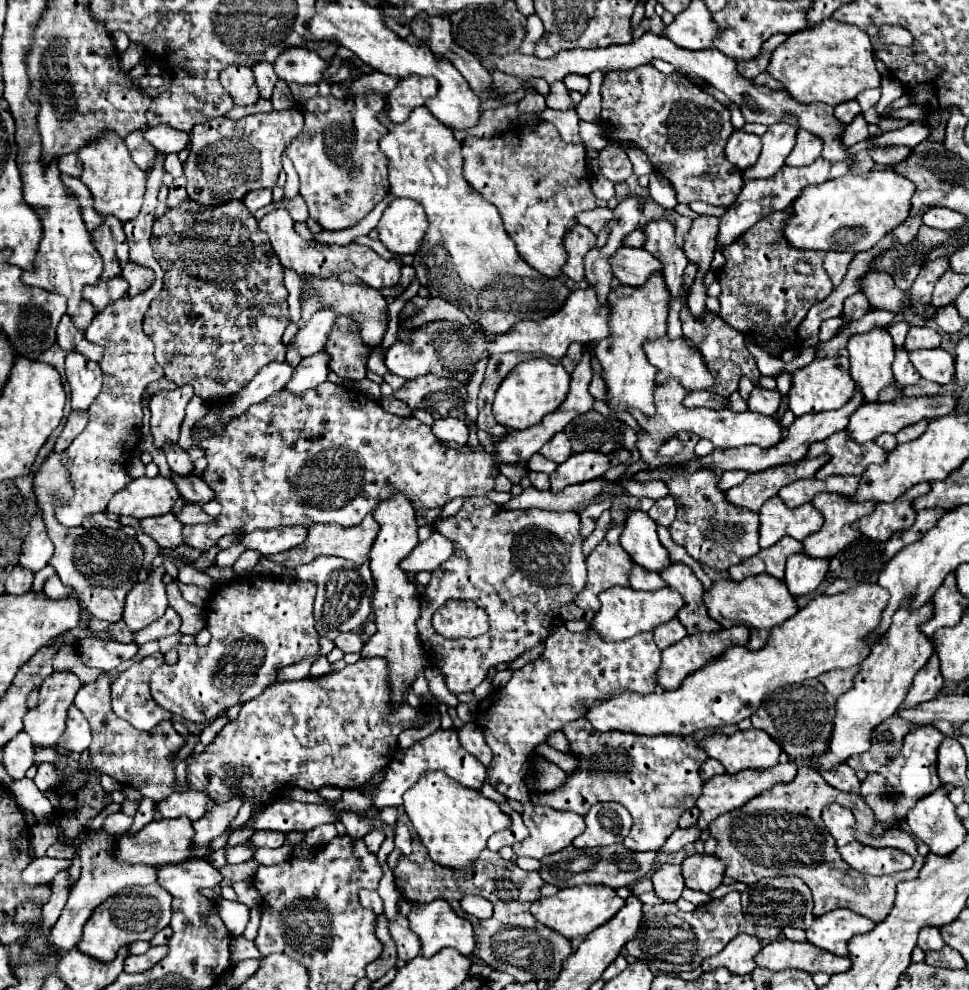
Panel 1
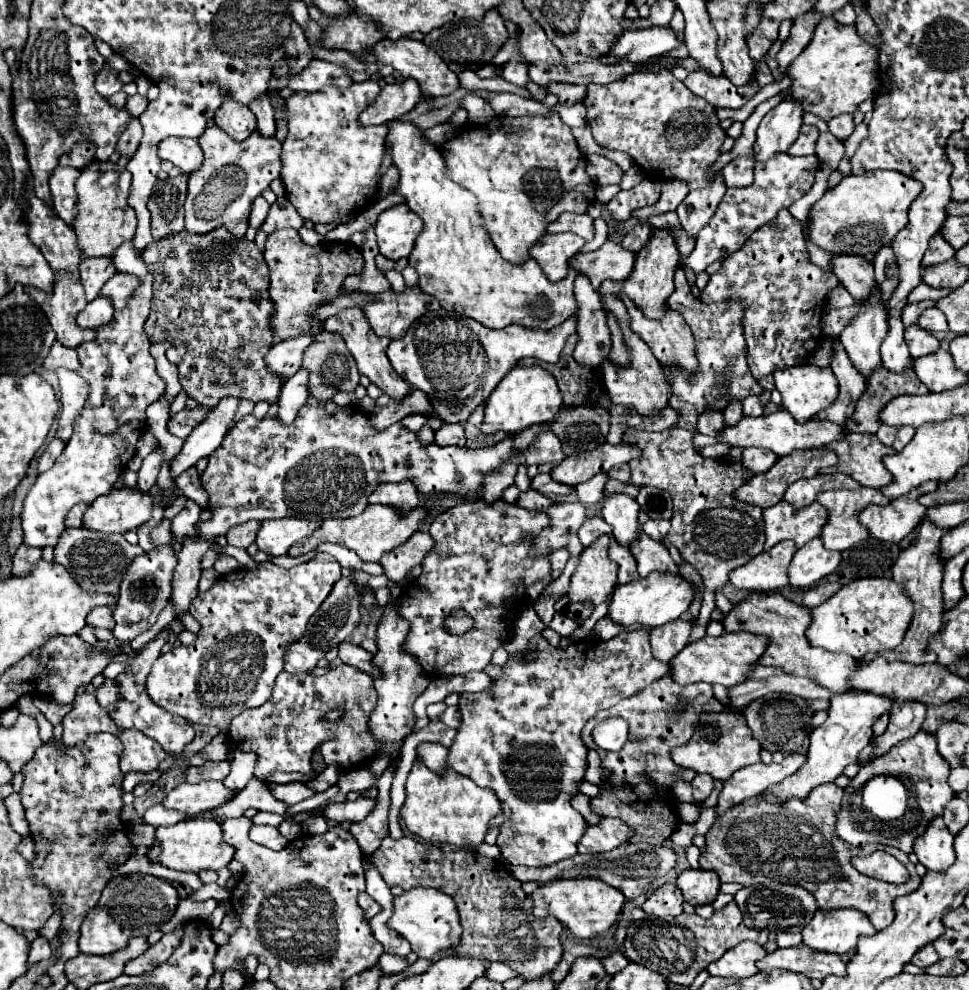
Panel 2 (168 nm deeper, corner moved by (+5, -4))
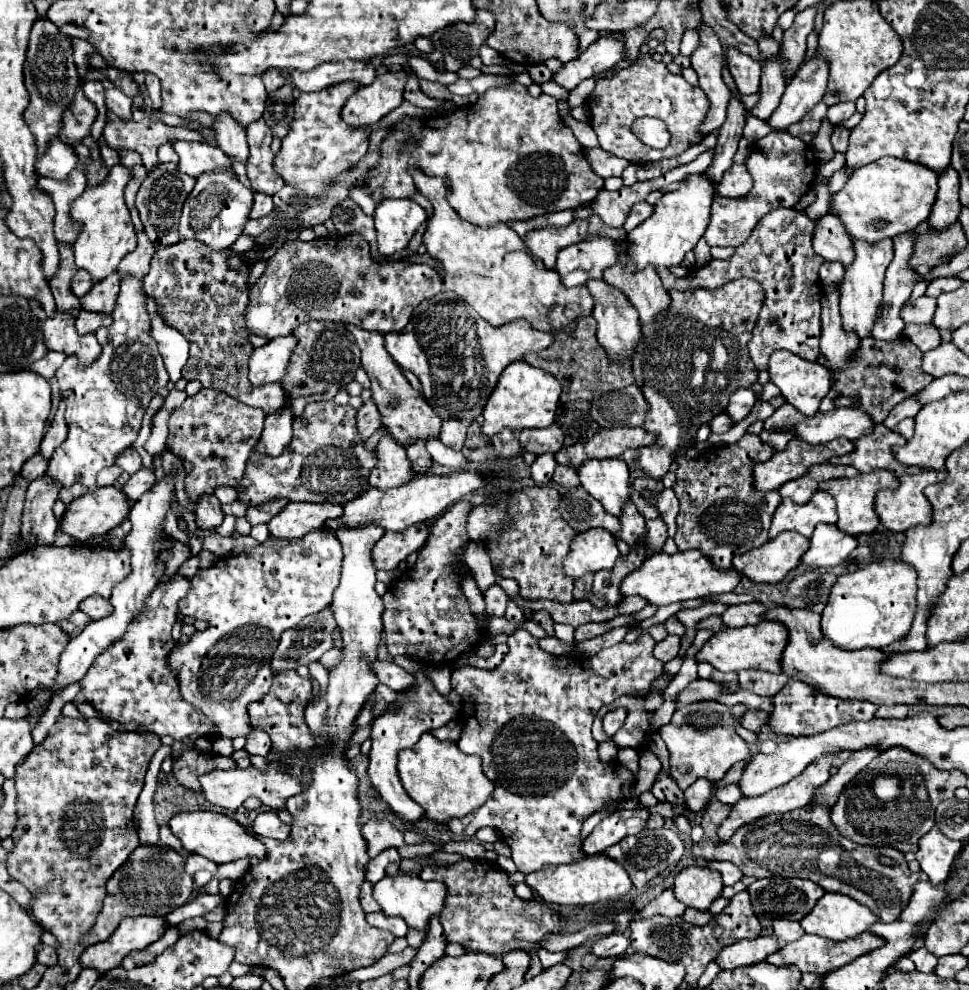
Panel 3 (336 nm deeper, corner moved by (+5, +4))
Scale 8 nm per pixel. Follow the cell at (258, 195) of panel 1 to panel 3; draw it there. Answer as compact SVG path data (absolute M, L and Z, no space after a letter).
M254 194L254 206L252 206L252 212L250 212L250 218L262 218L266 214L270 214L274 210L274 204L272 204L272 196L266 196L266 194Z

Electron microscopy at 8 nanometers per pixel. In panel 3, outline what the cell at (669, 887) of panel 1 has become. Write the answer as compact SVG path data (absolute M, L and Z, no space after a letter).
M670 888L662 890L662 894L658 894L654 900L650 900L642 910L640 910L640 918L650 918L654 914L664 914L664 916L682 916L686 910L686 906L682 902L678 902L674 898L674 892Z

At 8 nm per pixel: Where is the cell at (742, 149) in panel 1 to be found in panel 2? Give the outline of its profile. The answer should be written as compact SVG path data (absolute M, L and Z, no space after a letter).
M736 158L728 166L722 168L724 184L728 188L746 188L752 184L754 176L754 158Z

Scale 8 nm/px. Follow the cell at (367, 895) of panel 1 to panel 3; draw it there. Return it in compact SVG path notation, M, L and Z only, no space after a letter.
M364 882L364 884L362 884L360 904L362 904L362 908L364 908L366 914L368 914L368 912L378 912L378 910L380 910L380 906L378 906L378 904L374 902L374 898L372 898L372 884L370 884L370 882Z

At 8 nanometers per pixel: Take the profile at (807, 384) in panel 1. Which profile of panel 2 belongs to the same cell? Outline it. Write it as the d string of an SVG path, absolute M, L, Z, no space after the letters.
M812 364L774 370L774 384L782 394L782 408L786 408L798 422L808 422L814 414L818 414L818 410L830 406L830 402L834 402L834 396L838 396L838 382L834 382L830 368L818 368Z

